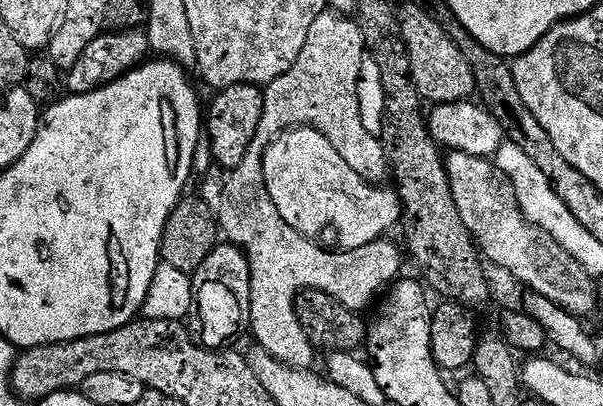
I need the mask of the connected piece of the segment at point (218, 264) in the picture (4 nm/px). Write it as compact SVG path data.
M220 243L200 263L192 275L192 307L188 318L188 333L203 349L221 350L233 337L238 337L250 323L250 268L246 254L237 245Z

